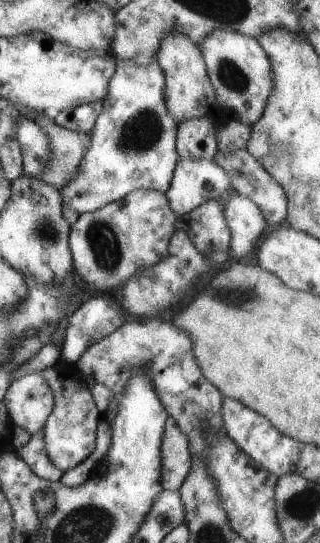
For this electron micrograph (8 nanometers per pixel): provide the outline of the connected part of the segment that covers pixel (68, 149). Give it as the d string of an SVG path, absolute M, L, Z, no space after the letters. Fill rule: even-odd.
M41 110L33 121L39 124L50 140L50 160L40 179L60 192L79 170L83 155L91 144L90 134L60 127L53 113Z

